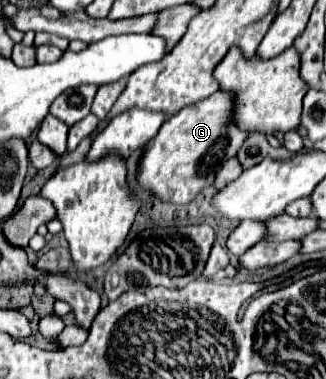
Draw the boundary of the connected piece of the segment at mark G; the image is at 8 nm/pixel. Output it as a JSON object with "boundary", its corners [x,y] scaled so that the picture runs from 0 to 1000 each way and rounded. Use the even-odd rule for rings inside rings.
{"boundary":[[[663,240],[656,251],[552,288],[534,309],[515,309],[485,356],[454,372],[429,441],[423,483],[460,499],[479,520],[515,536],[583,536],[626,493],[644,493],[669,446],[730,404],[761,351],[730,340],[712,314],[718,245]]]}

